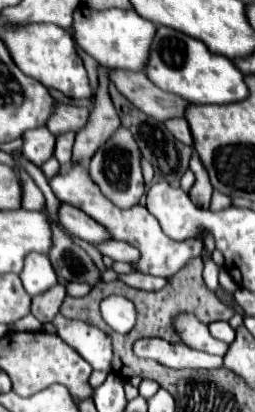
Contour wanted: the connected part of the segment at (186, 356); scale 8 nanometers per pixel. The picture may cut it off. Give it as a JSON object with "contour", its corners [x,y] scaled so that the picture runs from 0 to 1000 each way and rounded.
{"contour":[[[537,823],[522,852],[553,871],[600,871],[663,896],[859,896],[875,867],[843,867],[796,852],[765,852],[718,833],[663,833],[647,823]]]}

